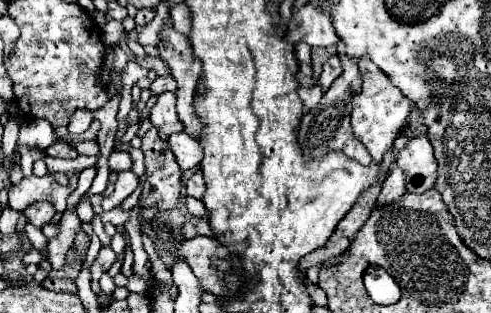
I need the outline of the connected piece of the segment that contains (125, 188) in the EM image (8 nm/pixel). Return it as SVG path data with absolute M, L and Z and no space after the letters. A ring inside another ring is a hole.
M123 172L123 174L119 174L119 176L123 176L123 178L117 178L113 196L109 196L109 198L105 198L105 200L101 202L101 206L103 206L105 212L111 210L111 208L115 208L115 206L119 206L119 204L137 188L137 178L133 178L131 172Z

